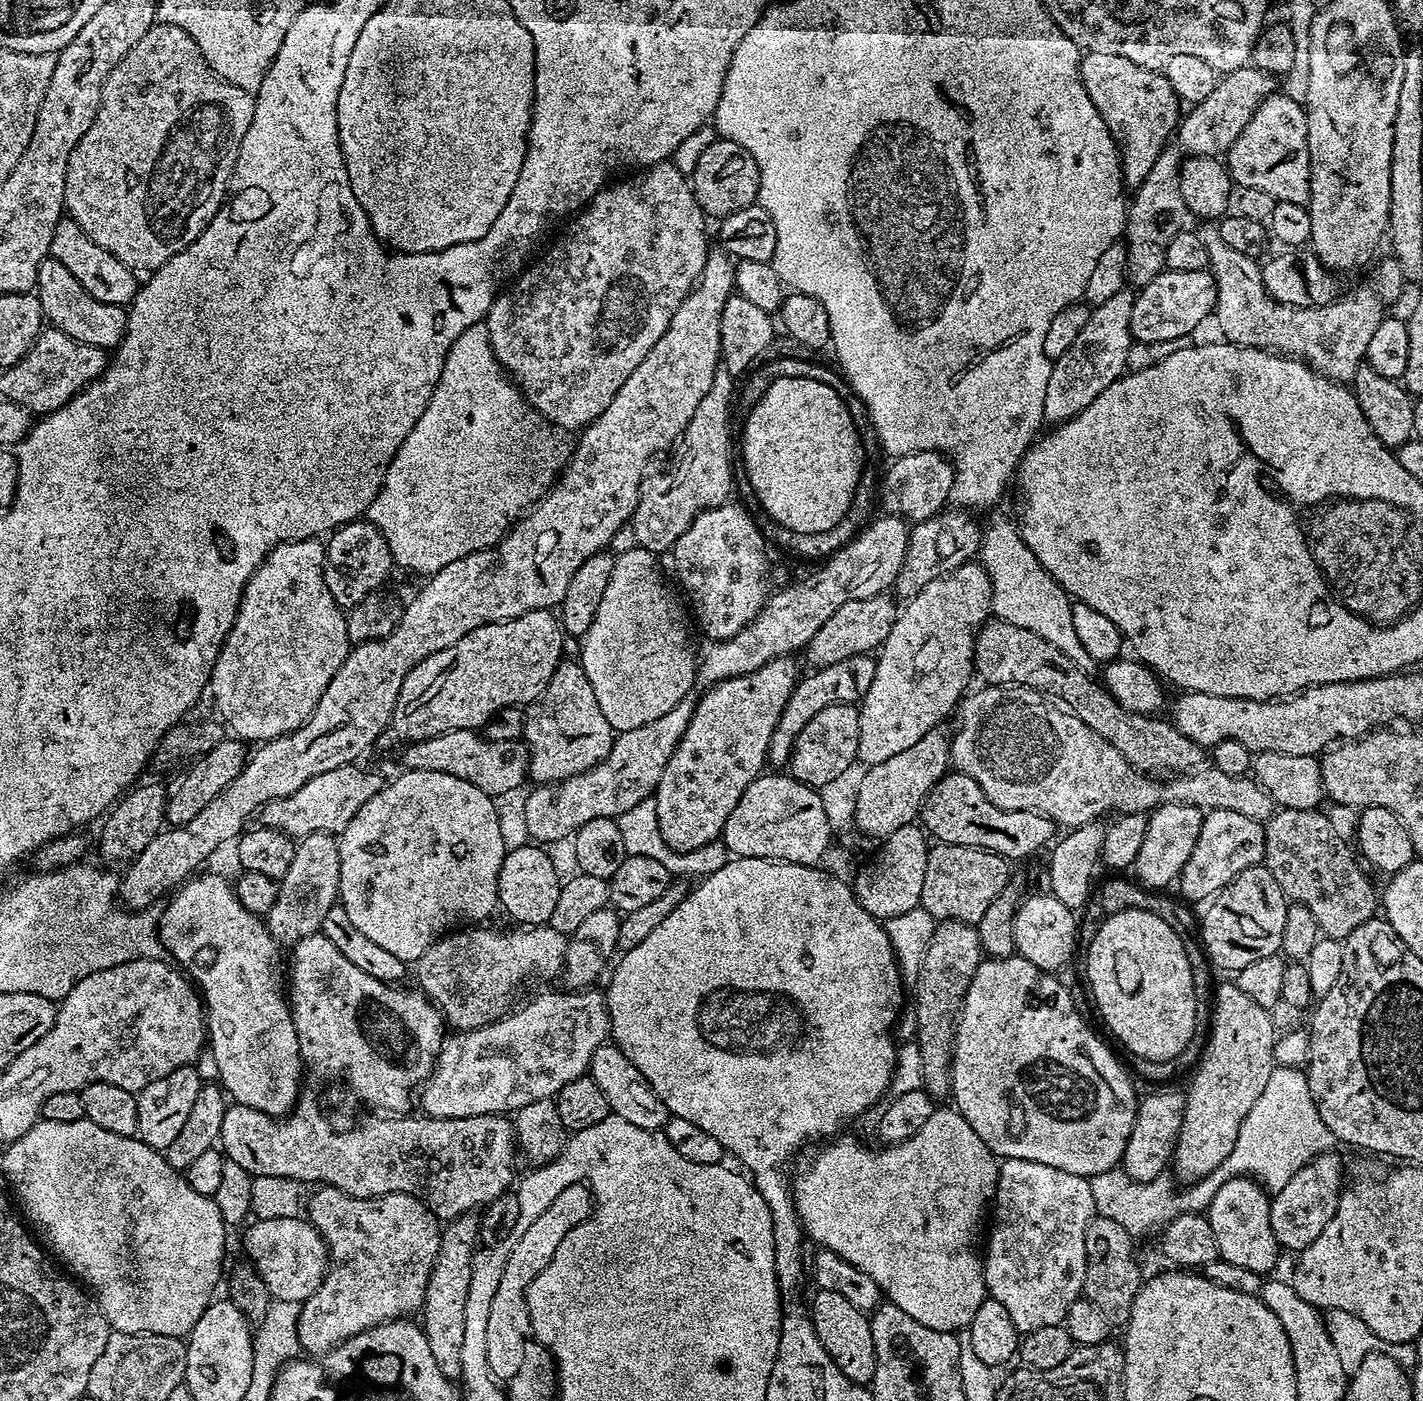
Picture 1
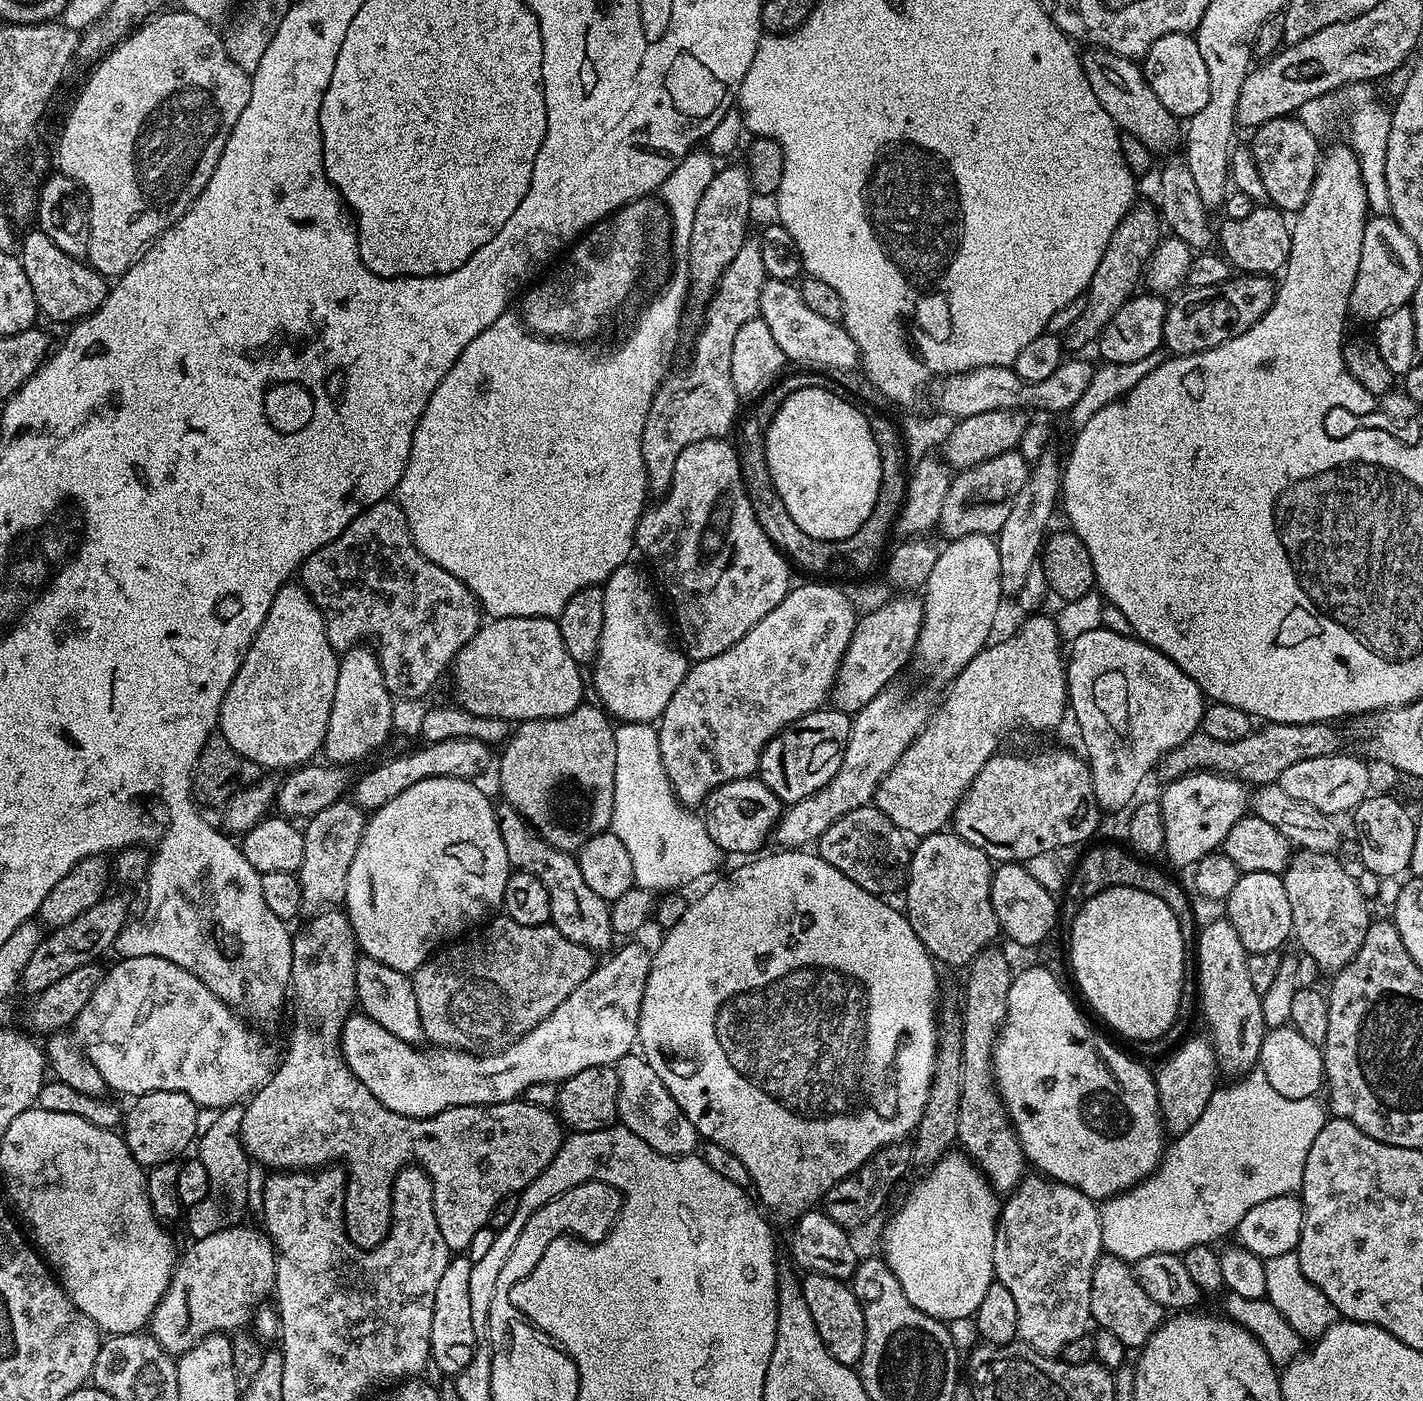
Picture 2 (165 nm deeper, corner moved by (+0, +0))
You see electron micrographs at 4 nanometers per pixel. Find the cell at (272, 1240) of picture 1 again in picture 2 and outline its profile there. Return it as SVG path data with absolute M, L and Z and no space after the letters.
M220 1226L216 1232L200 1240L193 1239L188 1249L179 1253L166 1294L158 1302L150 1321L150 1335L173 1354L190 1350L202 1338L214 1332L231 1334L245 1327L244 1319L251 1317L276 1290L276 1249L259 1227L232 1228Z

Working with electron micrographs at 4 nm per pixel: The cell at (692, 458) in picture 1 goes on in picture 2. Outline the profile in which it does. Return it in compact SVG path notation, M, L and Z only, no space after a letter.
M745 242L742 250L734 254L734 262L730 262L720 275L716 291L703 305L704 325L692 344L688 365L681 372L673 371L661 383L646 414L646 426L642 430L642 458L648 475L649 493L668 491L672 484L674 462L678 462L678 454L682 454L686 446L694 446L694 442L703 440L718 440L727 437L731 428L733 431L738 420L738 397L730 378L730 354L738 326L759 317L758 298L767 279L769 275L762 266L759 243Z

